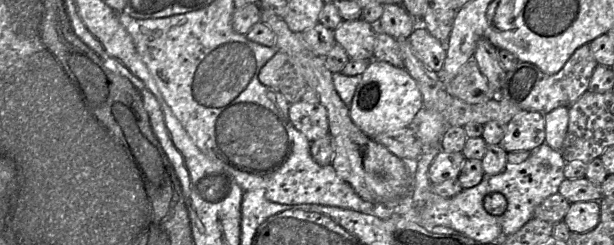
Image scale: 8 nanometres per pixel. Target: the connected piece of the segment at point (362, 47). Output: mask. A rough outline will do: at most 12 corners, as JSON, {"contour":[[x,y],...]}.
{"contour":[[342,20],[334,39],[353,60],[373,60],[376,25]]}

